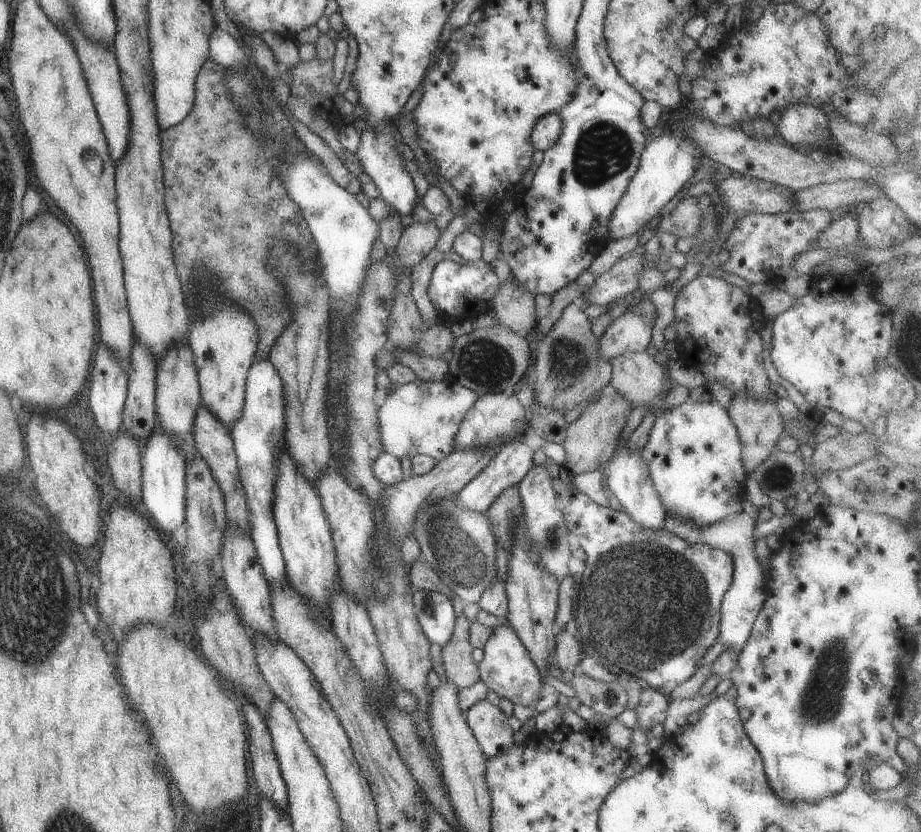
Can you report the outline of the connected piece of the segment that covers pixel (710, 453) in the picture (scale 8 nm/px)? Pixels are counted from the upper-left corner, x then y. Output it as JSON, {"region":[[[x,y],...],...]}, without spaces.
{"region":[[[689,399],[681,406],[660,413],[650,430],[646,446],[639,454],[647,465],[649,478],[656,488],[659,500],[672,517],[706,529],[713,523],[720,523],[743,512],[746,472],[741,462],[741,443],[727,410],[716,400],[711,403],[696,403]]]}

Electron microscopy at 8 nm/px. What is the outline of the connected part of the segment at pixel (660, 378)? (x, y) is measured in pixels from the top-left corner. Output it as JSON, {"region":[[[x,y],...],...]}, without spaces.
{"region":[[[644,351],[610,357],[609,364],[612,366],[609,384],[634,407],[649,404],[648,410],[657,408],[672,387],[670,382],[665,381],[662,367]]]}

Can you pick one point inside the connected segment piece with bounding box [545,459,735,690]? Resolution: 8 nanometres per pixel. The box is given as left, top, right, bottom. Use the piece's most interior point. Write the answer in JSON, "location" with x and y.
{"location":[673,613]}

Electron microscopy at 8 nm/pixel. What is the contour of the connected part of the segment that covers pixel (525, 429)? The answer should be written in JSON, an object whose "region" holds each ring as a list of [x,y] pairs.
{"region":[[[487,393],[476,400],[476,403],[466,414],[454,438],[455,450],[486,449],[493,445],[506,445],[513,441],[522,441],[529,432],[529,422],[526,420],[526,408],[518,401],[515,394]]]}

